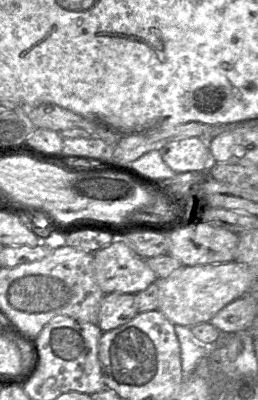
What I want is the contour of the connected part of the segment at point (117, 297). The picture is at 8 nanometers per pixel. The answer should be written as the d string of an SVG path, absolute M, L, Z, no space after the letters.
M106 294L101 301L97 326L102 333L107 332L129 322L137 314L135 294Z

